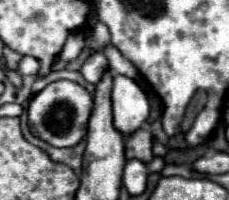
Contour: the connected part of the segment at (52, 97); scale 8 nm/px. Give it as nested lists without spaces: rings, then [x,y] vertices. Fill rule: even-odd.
[[[57,80],[31,98],[31,104],[27,108],[29,128],[37,138],[49,142],[51,146],[75,146],[87,134],[87,120],[91,116],[91,108],[93,96],[81,84]]]

